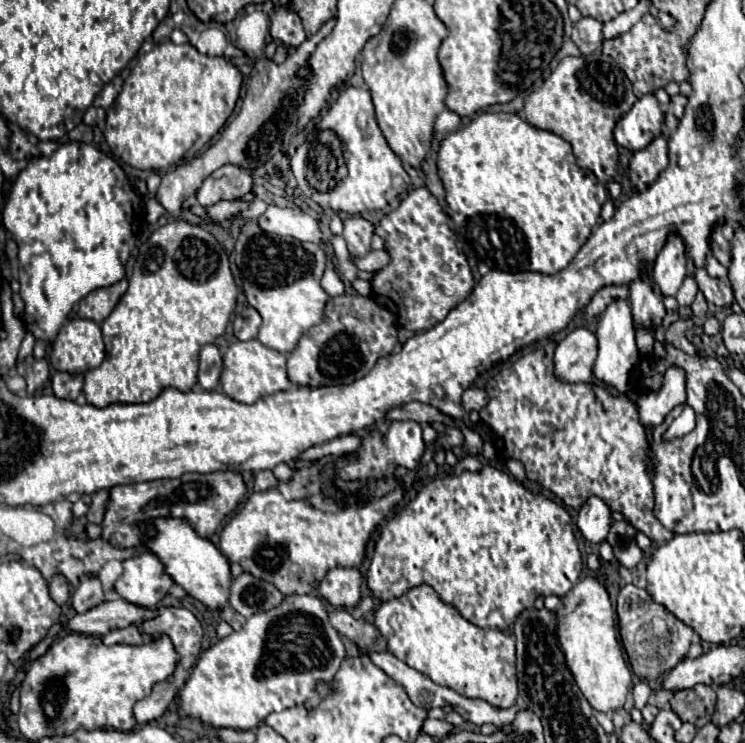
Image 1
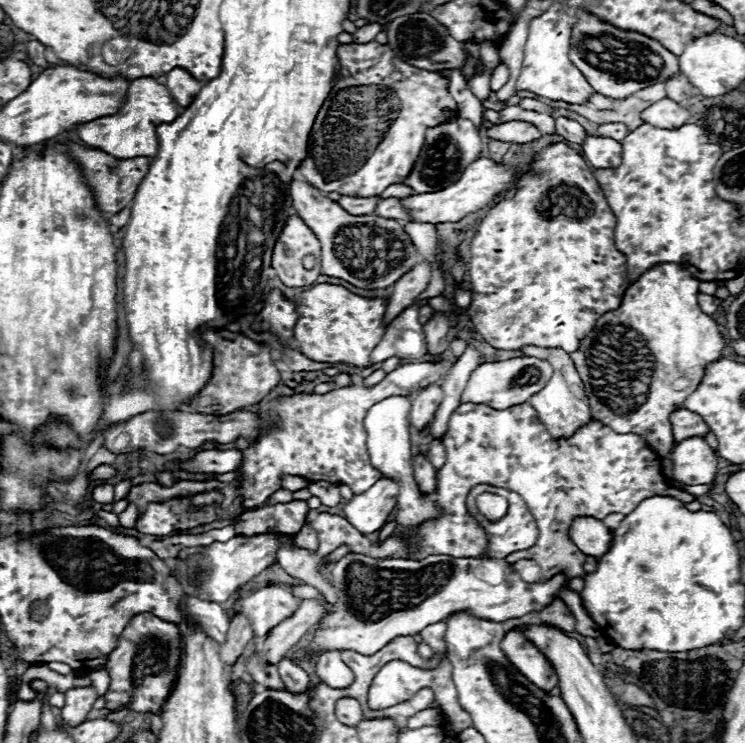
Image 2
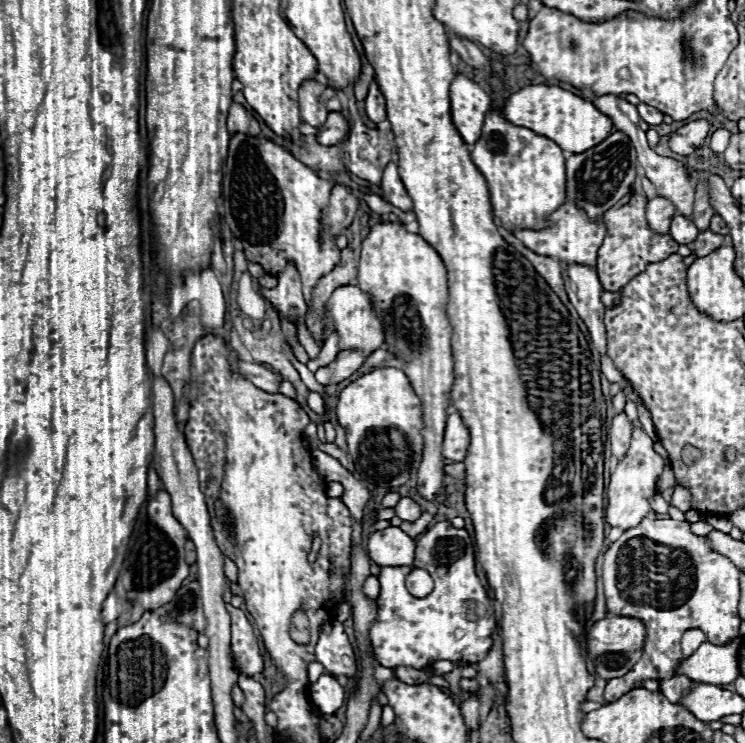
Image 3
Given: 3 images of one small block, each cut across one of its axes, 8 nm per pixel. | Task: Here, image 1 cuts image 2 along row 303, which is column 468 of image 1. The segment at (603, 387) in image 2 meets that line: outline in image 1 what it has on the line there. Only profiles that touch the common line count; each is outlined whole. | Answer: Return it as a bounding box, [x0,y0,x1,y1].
[372,584,518,708]

